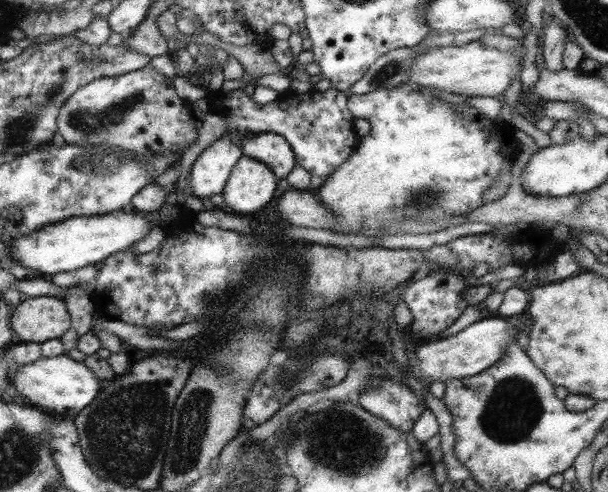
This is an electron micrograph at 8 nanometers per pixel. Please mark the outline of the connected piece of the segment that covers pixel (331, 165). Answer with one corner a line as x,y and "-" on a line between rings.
241,78
247,88
237,88
229,92
207,92
207,98
211,100
211,108
215,114
225,118
225,132
221,134
223,140
233,142
235,146
241,146
241,142
255,134
273,132
287,140
295,154
295,162
299,168
305,168
311,174
311,192
319,190
325,180
345,162
347,156
353,154
357,148
357,134
353,128
353,114
347,108
347,96
341,90
329,88
327,92
309,90
309,100
297,100
297,104
289,104
289,108
281,108
279,100
271,104
255,104
251,100
251,92
255,86
249,86
253,78

